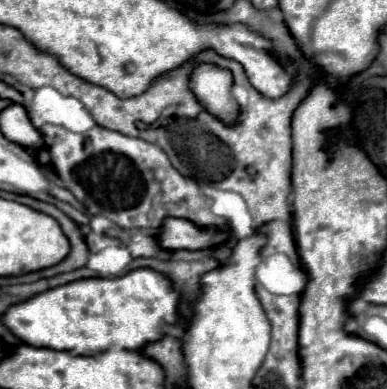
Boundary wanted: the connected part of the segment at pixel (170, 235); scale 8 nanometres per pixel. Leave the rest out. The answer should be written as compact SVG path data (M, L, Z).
M166 217L158 229L156 241L166 251L198 251L198 249L210 249L218 243L222 243L228 237L224 231L208 231L202 227L196 227L194 223L188 223L186 219L174 219Z

